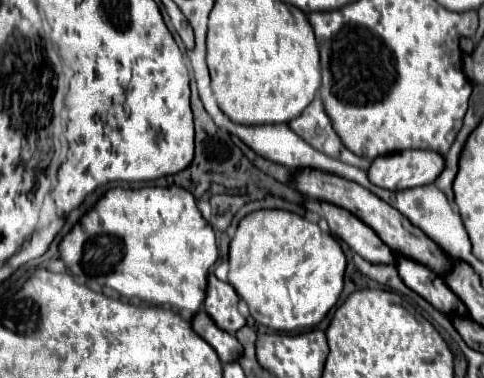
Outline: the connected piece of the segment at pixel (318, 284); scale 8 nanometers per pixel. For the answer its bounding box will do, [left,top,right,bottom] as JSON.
[229,209,347,331]

